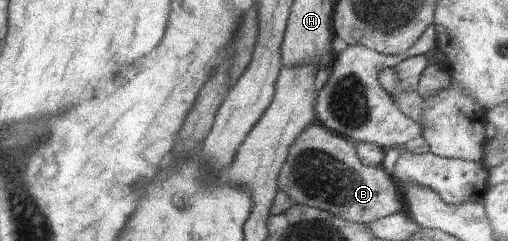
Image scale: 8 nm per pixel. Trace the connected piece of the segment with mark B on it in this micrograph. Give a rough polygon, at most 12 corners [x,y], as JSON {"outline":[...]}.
{"outline":[[310,123],[277,188],[361,225],[405,210],[356,142]]}

